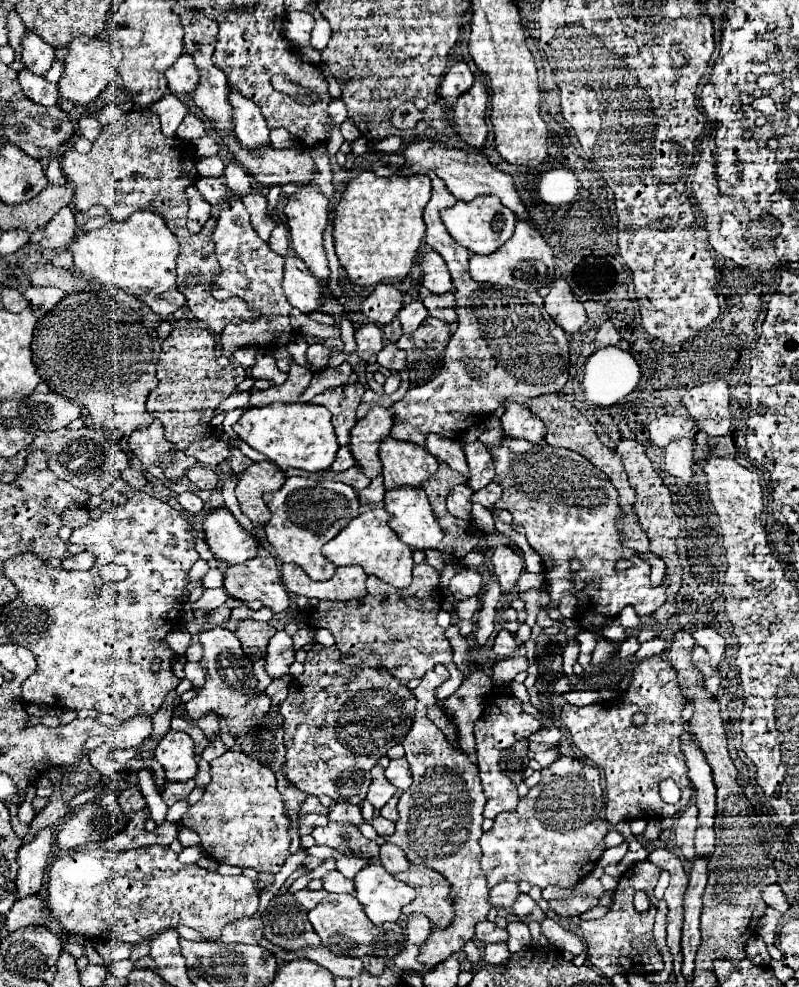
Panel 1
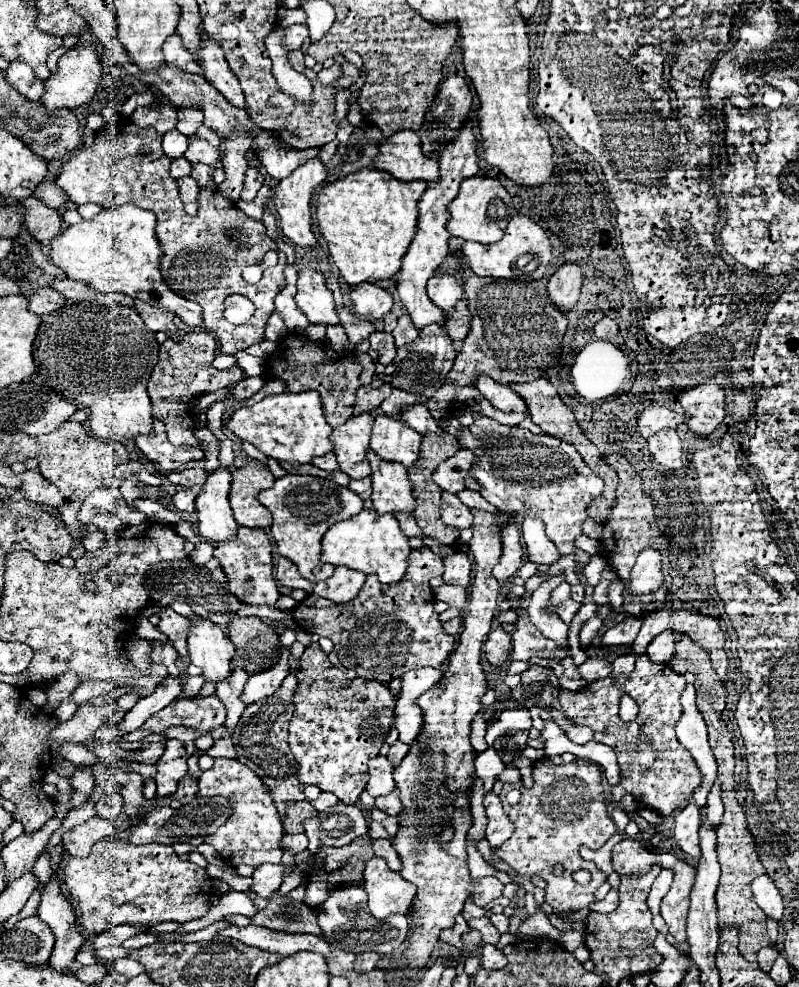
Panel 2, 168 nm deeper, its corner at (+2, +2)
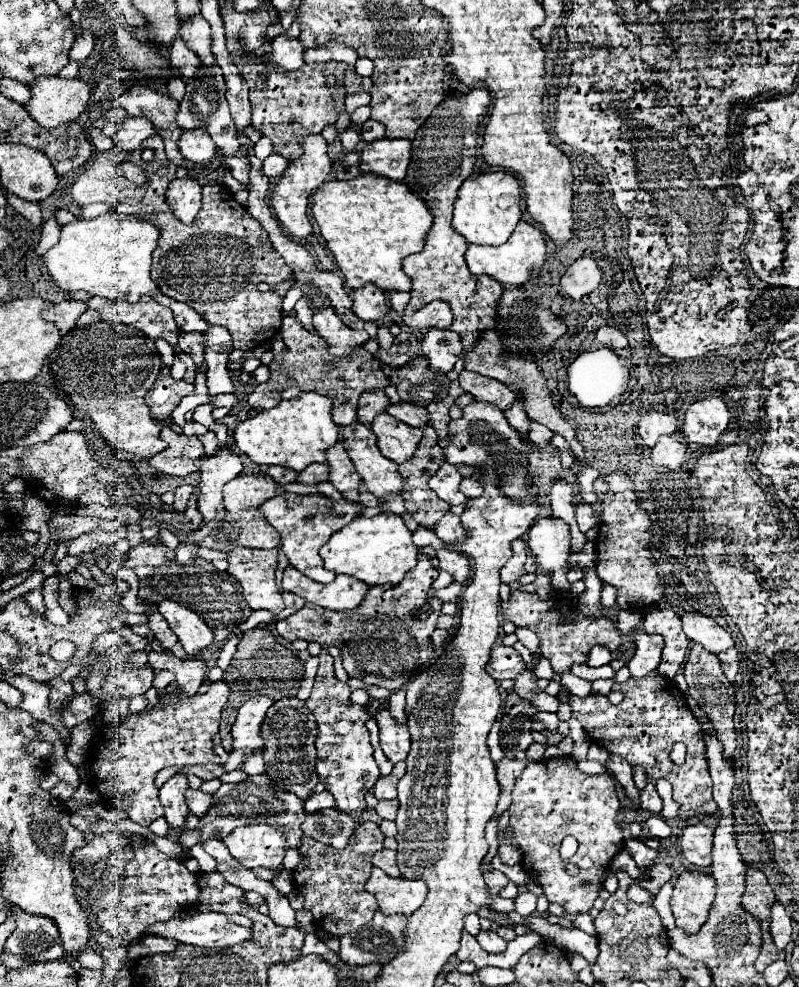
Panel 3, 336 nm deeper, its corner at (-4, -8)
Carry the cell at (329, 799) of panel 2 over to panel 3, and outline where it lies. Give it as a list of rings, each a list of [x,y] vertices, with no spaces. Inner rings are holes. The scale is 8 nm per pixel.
[[[324,790],[324,792],[314,792],[312,796],[308,796],[306,800],[304,800],[304,810],[306,812],[320,812],[320,810],[324,810],[324,808],[332,808],[334,806],[334,796],[328,792],[328,790]]]

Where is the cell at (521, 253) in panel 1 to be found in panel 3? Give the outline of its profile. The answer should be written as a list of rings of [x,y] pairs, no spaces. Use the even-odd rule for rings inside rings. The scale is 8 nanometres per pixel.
[[[520,220],[514,234],[502,246],[476,246],[476,244],[470,244],[464,258],[466,258],[468,270],[472,274],[488,274],[488,276],[496,278],[502,284],[522,286],[528,280],[534,280],[534,278],[540,276],[540,270],[546,262],[546,244],[544,244],[542,232],[536,226]]]

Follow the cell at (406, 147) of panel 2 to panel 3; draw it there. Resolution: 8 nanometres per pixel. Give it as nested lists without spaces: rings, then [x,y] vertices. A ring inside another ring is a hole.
[[[380,138],[360,150],[360,170],[402,182],[410,164],[410,140]]]

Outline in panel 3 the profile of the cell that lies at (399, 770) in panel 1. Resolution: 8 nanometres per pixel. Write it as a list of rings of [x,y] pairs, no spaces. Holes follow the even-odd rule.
[[[380,706],[374,712],[374,720],[380,730],[380,746],[390,762],[406,760],[410,752],[410,732],[408,728],[402,728],[402,724],[394,724],[394,718],[390,716],[388,706]]]

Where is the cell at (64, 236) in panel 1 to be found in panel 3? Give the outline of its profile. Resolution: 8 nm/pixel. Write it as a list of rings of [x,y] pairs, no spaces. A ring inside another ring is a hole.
[[[6,194],[8,198],[8,204],[18,210],[34,228],[40,228],[42,226],[42,212],[40,212],[40,206],[36,202],[28,202],[28,200],[22,200],[18,196],[12,196],[12,194]]]

